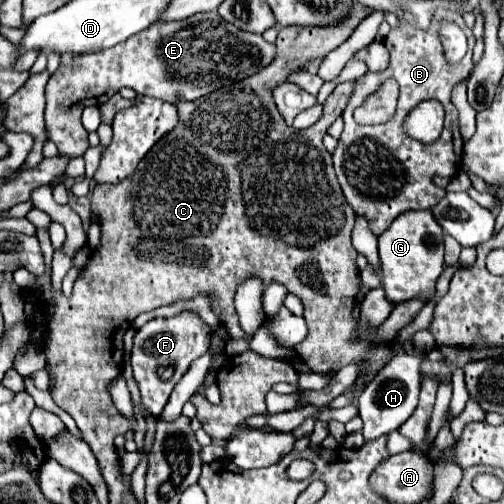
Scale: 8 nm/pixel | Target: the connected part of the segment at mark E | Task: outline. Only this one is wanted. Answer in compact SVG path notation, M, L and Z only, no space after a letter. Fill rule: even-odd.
M215 11L197 13L181 21L155 23L133 35L133 39L105 51L85 55L65 53L45 89L45 123L49 139L57 145L59 155L69 159L83 157L89 149L87 131L81 122L83 105L87 101L97 101L103 95L113 97L123 87L133 89L137 95L151 95L171 105L179 101L195 101L221 89L225 83L235 83L247 75L255 75L257 69L273 61L273 55L275 45L267 43L261 35L237 29Z

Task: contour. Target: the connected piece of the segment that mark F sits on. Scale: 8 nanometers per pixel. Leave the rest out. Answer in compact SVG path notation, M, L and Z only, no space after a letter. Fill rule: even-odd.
M181 313L181 317L171 317L157 321L149 321L147 327L141 327L135 335L135 347L131 353L131 367L133 367L133 377L139 383L139 393L141 393L141 403L145 409L153 415L159 417L175 383L187 373L187 367L201 355L209 351L211 343L211 329L203 323L203 319L195 313Z

